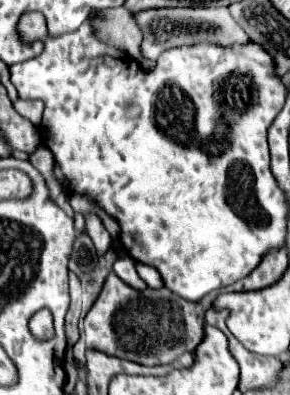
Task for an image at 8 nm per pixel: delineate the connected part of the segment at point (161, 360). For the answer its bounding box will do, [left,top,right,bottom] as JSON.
[82,272,217,366]

